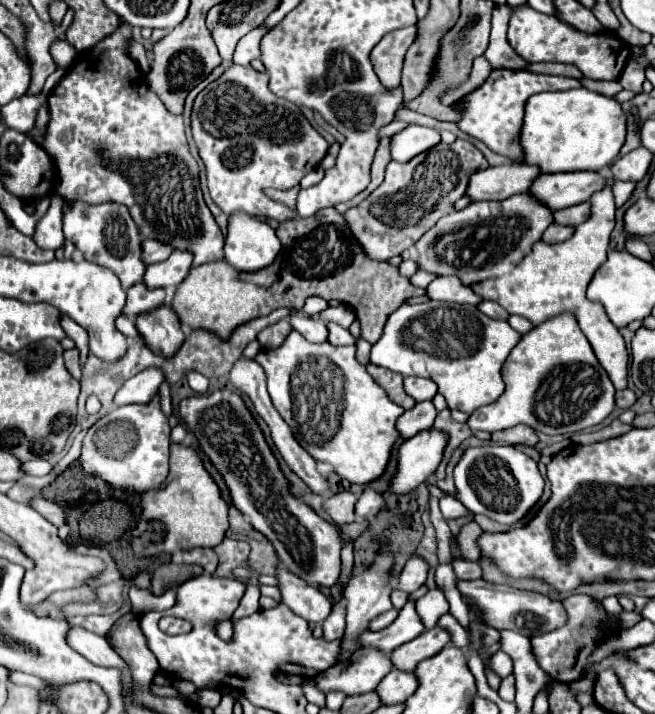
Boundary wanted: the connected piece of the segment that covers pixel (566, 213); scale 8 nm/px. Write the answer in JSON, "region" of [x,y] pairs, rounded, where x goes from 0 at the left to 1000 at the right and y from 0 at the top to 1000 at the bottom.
{"region":[[[899,282],[896,284],[884,284],[884,287],[875,287],[875,290],[847,296],[847,312],[881,318],[887,310],[896,310],[899,298],[902,298],[902,284]]]}

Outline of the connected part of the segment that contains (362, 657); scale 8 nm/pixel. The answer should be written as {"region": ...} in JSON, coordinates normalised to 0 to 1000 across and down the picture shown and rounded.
{"region":[[[554,906],[539,917],[533,929],[515,929],[487,943],[481,957],[493,971],[515,965],[530,973],[548,973],[576,965],[579,954],[597,937],[597,917],[573,906]]]}

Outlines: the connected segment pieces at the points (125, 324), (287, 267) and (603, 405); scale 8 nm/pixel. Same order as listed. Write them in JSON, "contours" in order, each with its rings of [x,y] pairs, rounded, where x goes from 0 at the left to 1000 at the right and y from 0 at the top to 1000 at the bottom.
{"contours":[[[[179,444],[176,452],[179,452],[179,461],[188,464],[197,475],[212,472],[212,464],[206,461],[206,450],[203,450],[203,447],[197,447],[197,444]]],[[[493,293],[478,304],[429,312],[423,332],[432,340],[432,354],[408,371],[408,377],[395,377],[395,382],[365,382],[353,377],[344,363],[295,374],[270,402],[261,424],[273,447],[295,461],[319,461],[334,472],[347,472],[374,450],[402,444],[426,430],[460,436],[469,416],[487,413],[499,422],[515,419],[533,424],[551,447],[551,472],[573,480],[585,469],[591,444],[603,433],[627,416],[649,413],[649,405],[627,399],[621,388],[609,385],[606,374],[591,366],[566,366],[560,354],[548,349],[548,338],[536,332],[530,310],[515,293]]],[[[856,438],[847,441],[829,455],[817,455],[808,466],[795,472],[795,478],[783,486],[777,494],[771,511],[765,518],[766,531],[771,536],[768,553],[740,570],[731,570],[719,578],[713,595],[719,604],[768,604],[786,595],[808,595],[817,604],[826,604],[832,609],[863,609],[863,606],[881,606],[896,598],[915,595],[939,570],[939,542],[930,534],[924,517],[915,511],[896,472],[884,461],[875,438]]]]}

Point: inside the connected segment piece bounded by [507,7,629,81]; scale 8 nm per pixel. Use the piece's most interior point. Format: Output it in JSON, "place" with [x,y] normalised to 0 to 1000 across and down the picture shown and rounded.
{"place":[818,52]}

